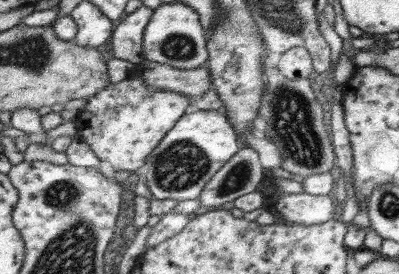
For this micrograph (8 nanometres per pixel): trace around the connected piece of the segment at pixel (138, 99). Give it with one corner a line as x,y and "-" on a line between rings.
139,70
121,82
110,84
87,102
76,119
80,139
90,145
98,159
109,162
114,170
135,173
146,165
150,153
154,153
167,138
192,102
186,94
149,86

